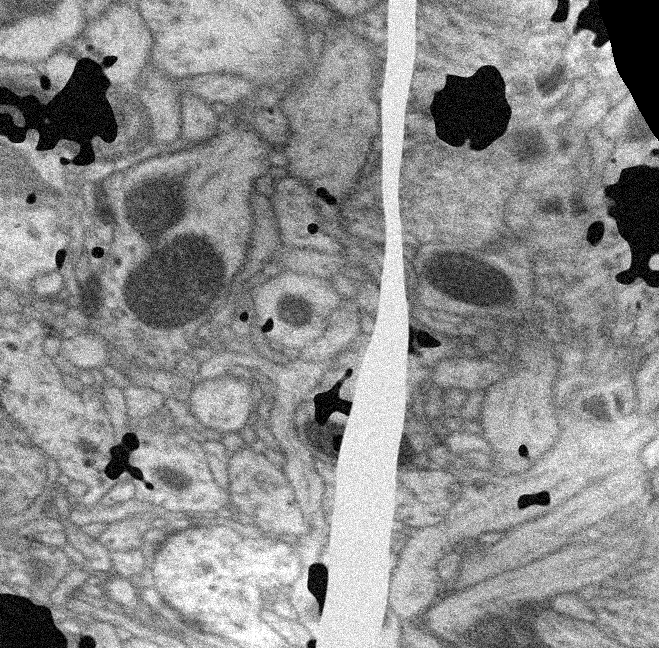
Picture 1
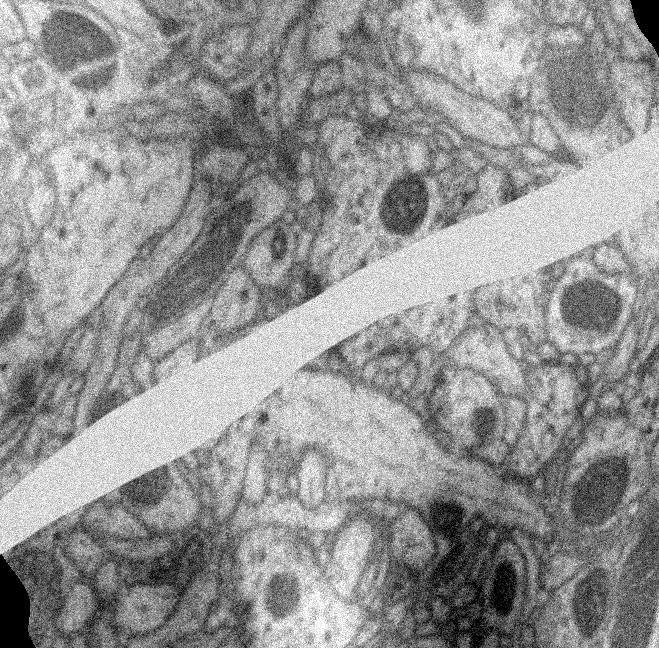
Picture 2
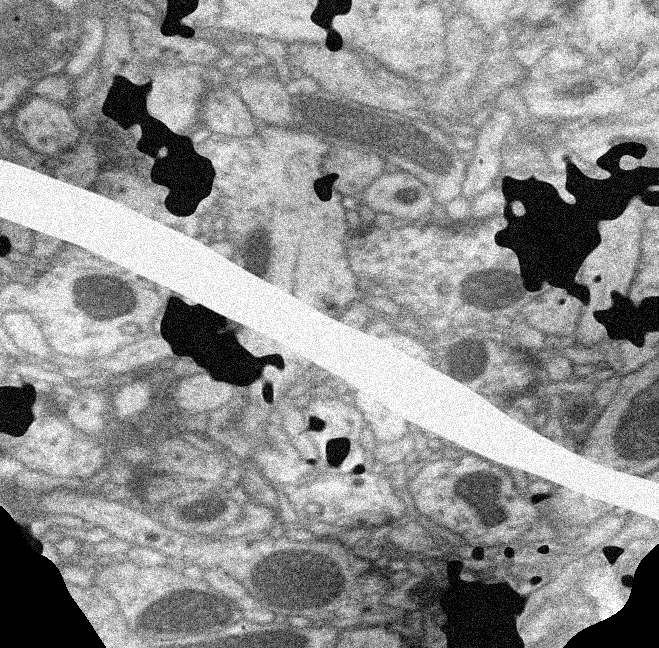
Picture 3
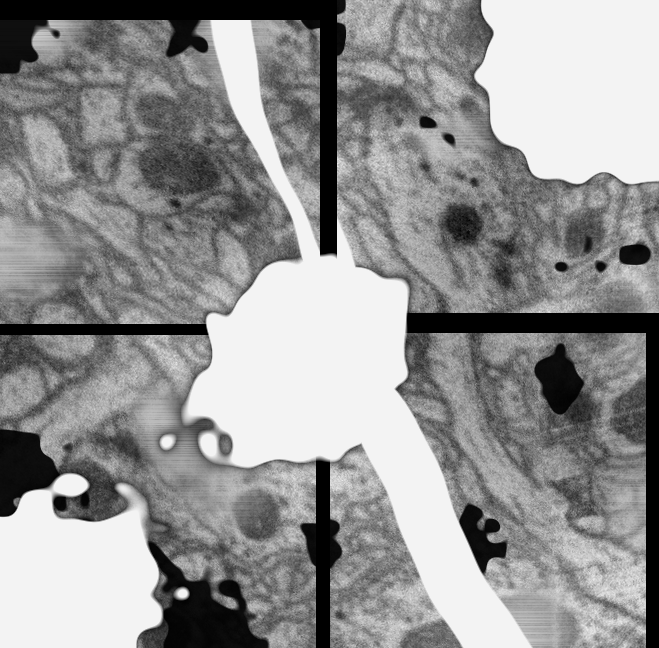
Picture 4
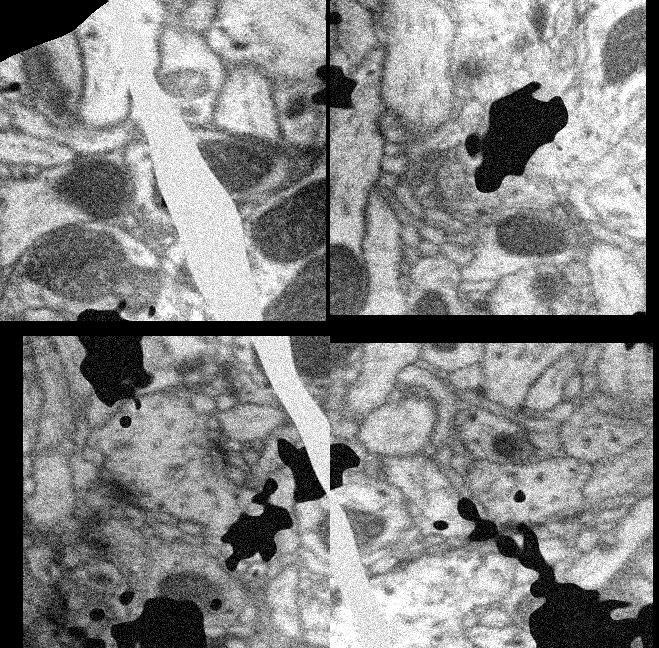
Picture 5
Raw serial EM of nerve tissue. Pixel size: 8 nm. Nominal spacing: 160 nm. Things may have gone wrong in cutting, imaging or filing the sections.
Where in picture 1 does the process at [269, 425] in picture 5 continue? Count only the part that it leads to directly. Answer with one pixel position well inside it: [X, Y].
[81, 352]

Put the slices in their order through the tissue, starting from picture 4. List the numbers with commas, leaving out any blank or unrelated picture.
4, 2, 3, 1, 5

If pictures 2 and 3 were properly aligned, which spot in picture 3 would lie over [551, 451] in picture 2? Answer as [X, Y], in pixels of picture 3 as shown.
[323, 516]

